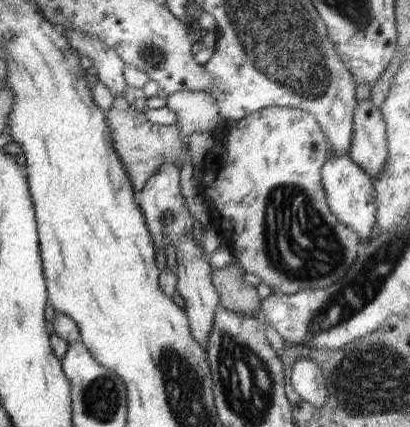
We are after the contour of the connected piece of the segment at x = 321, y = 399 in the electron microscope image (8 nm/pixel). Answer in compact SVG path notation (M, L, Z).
M296 360L290 374L290 386L308 407L320 409L328 401L323 370L314 360Z

